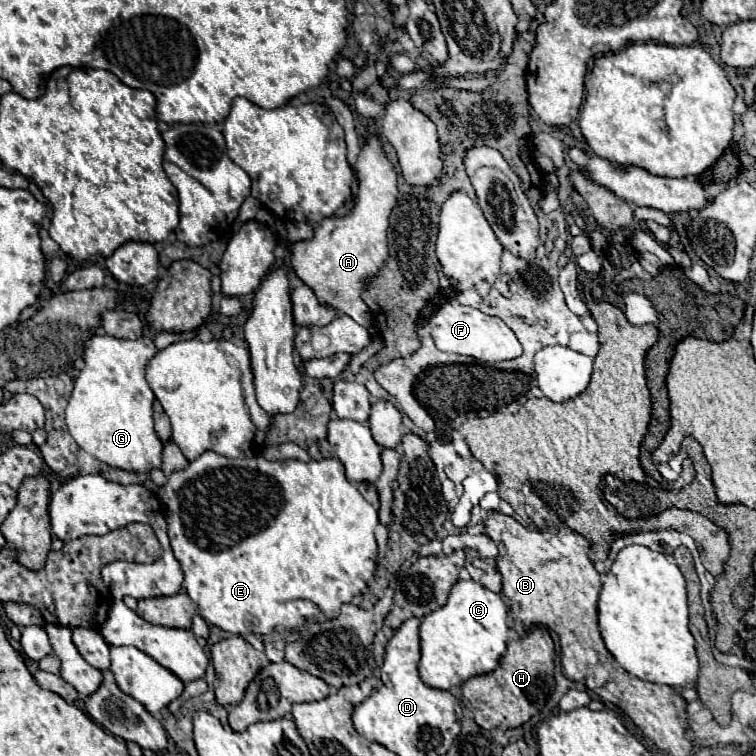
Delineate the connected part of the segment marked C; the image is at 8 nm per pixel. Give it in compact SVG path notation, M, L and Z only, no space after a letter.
M473 579L457 581L449 591L447 603L421 619L419 675L423 683L435 689L451 689L473 675L493 671L506 651L507 642L516 636L507 625L507 617L508 609L501 595Z

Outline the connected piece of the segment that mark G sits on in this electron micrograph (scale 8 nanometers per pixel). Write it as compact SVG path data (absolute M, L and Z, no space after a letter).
M93 335L85 343L85 369L75 379L65 421L77 445L107 465L139 473L149 473L161 465L163 443L153 429L155 395L145 381L145 365L155 353L157 349L149 337L131 341Z

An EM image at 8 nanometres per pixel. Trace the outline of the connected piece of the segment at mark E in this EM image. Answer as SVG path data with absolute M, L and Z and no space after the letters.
M205 451L195 461L191 461L185 469L175 471L169 475L167 483L161 489L163 505L165 505L165 519L169 525L169 539L171 549L175 553L175 559L179 561L183 569L183 589L185 593L197 603L199 615L219 629L235 635L247 635L254 633L266 635L273 631L283 629L295 629L307 621L327 621L337 617L339 607L343 603L349 603L355 595L363 594L368 590L367 581L375 573L375 559L377 559L377 541L375 541L375 527L379 523L377 509L365 501L365 497L357 491L353 483L347 481L345 469L339 459L321 459L321 461L265 461L263 457L249 457L249 459L227 459L213 451Z

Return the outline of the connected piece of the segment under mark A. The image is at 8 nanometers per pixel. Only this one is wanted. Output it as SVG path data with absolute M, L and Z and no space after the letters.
M367 135L365 137L365 145L361 147L361 153L357 157L355 163L355 179L357 179L357 197L349 211L349 215L343 217L327 217L323 219L317 227L315 227L315 237L309 241L289 241L289 249L291 249L291 265L295 269L295 273L299 275L299 279L309 285L317 299L323 305L333 305L337 311L349 315L351 319L355 319L359 325L371 329L371 313L369 307L361 301L361 291L365 289L365 277L371 277L379 271L379 267L383 265L385 257L387 257L387 229L389 229L389 215L393 205L397 205L397 173L391 165L391 161L385 157L383 147L379 143L379 137Z

